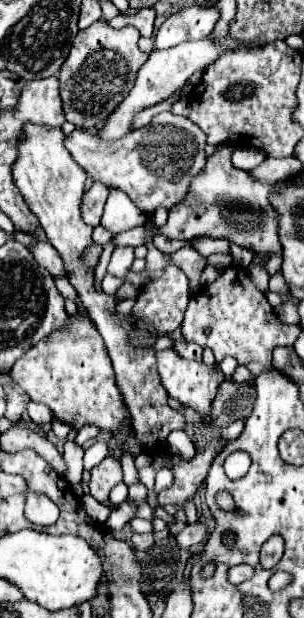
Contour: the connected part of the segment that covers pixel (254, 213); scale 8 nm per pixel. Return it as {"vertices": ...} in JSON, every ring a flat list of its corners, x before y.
{"vertices":[[220,144,216,152,208,156,204,172,194,176,188,186,188,192,180,204,170,210,166,226,146,228,136,226,122,234,114,236,116,246,144,246,146,242,154,240,158,234,172,238,172,240,192,240,194,236,210,236,210,238,224,238,228,242,236,242,242,246,254,248,254,252,280,252,278,242,278,228,276,228,276,212,272,212,268,204,268,194,272,190,270,184,262,184,252,180,244,170,238,170,232,164,234,146]]}

